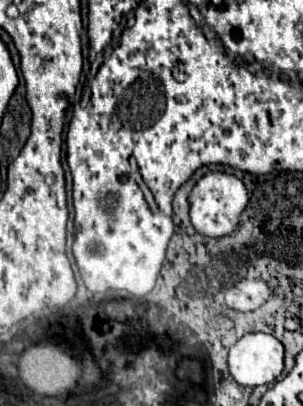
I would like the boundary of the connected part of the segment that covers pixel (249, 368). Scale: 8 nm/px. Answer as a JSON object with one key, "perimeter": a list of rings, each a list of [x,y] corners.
{"perimeter":[[[247,333],[229,351],[229,371],[239,385],[265,385],[283,373],[285,347],[273,335]]]}

